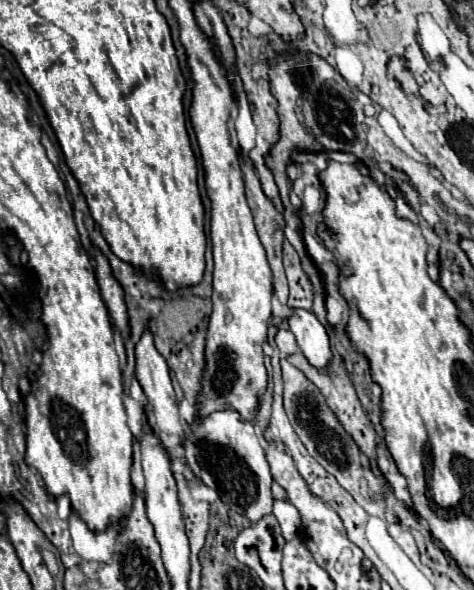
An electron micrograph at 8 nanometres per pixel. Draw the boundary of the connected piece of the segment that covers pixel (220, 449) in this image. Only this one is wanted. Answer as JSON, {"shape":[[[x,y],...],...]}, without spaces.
{"shape":[[[196,410],[194,422],[184,424],[184,432],[184,450],[190,470],[206,486],[214,488],[232,512],[246,516],[250,522],[272,514],[270,466],[252,422],[240,418],[236,410],[216,410],[216,414],[208,416]]]}

